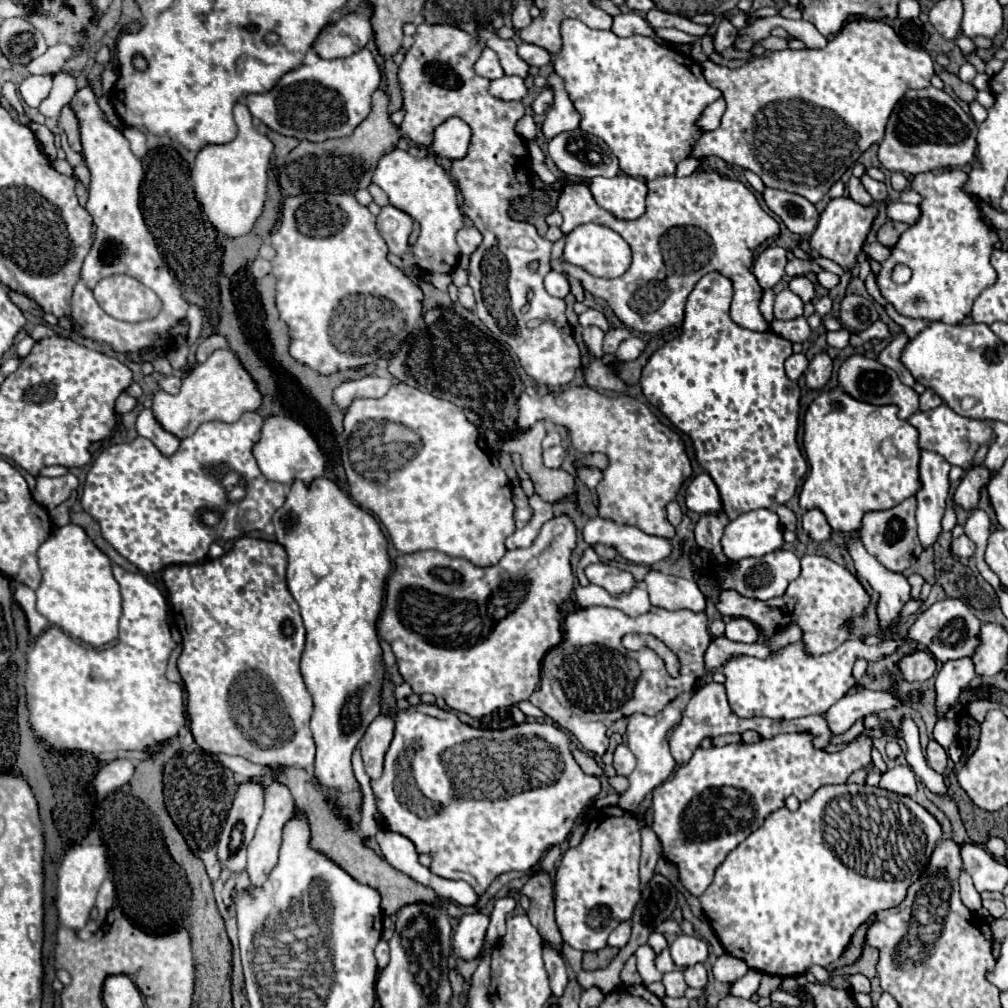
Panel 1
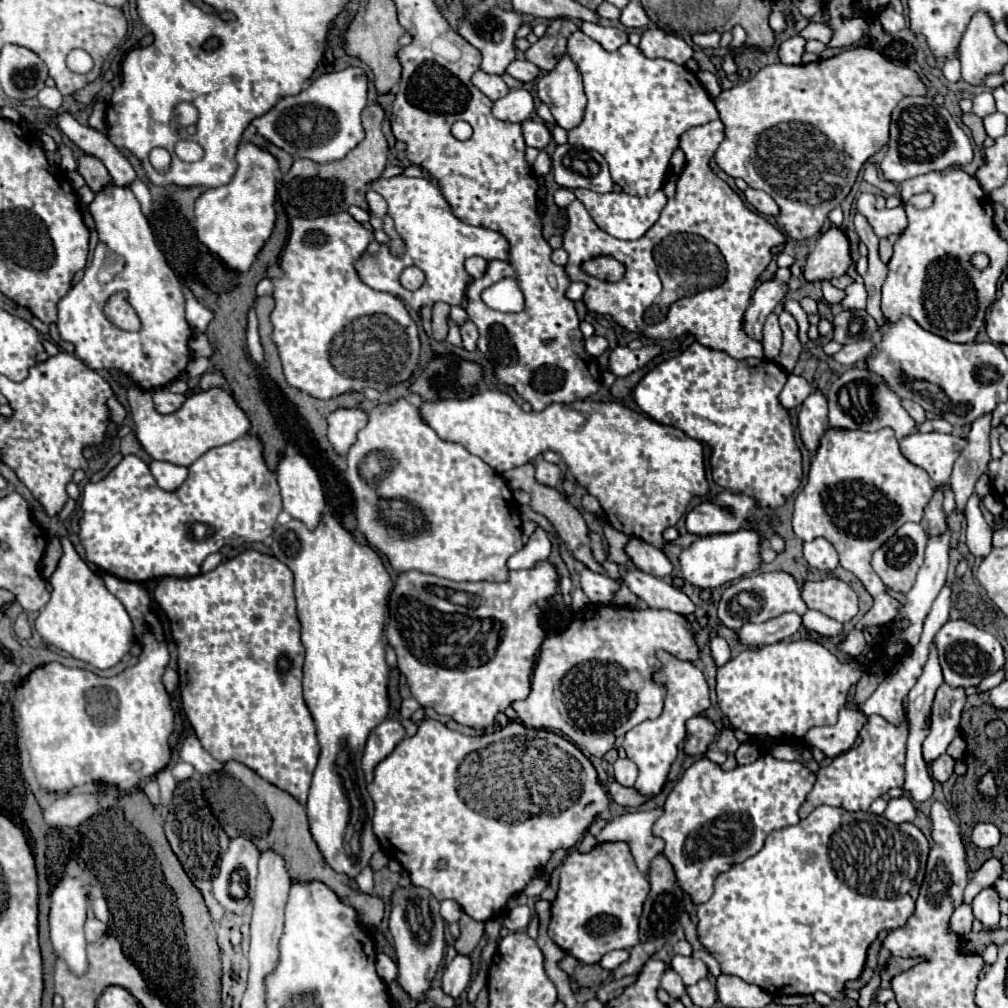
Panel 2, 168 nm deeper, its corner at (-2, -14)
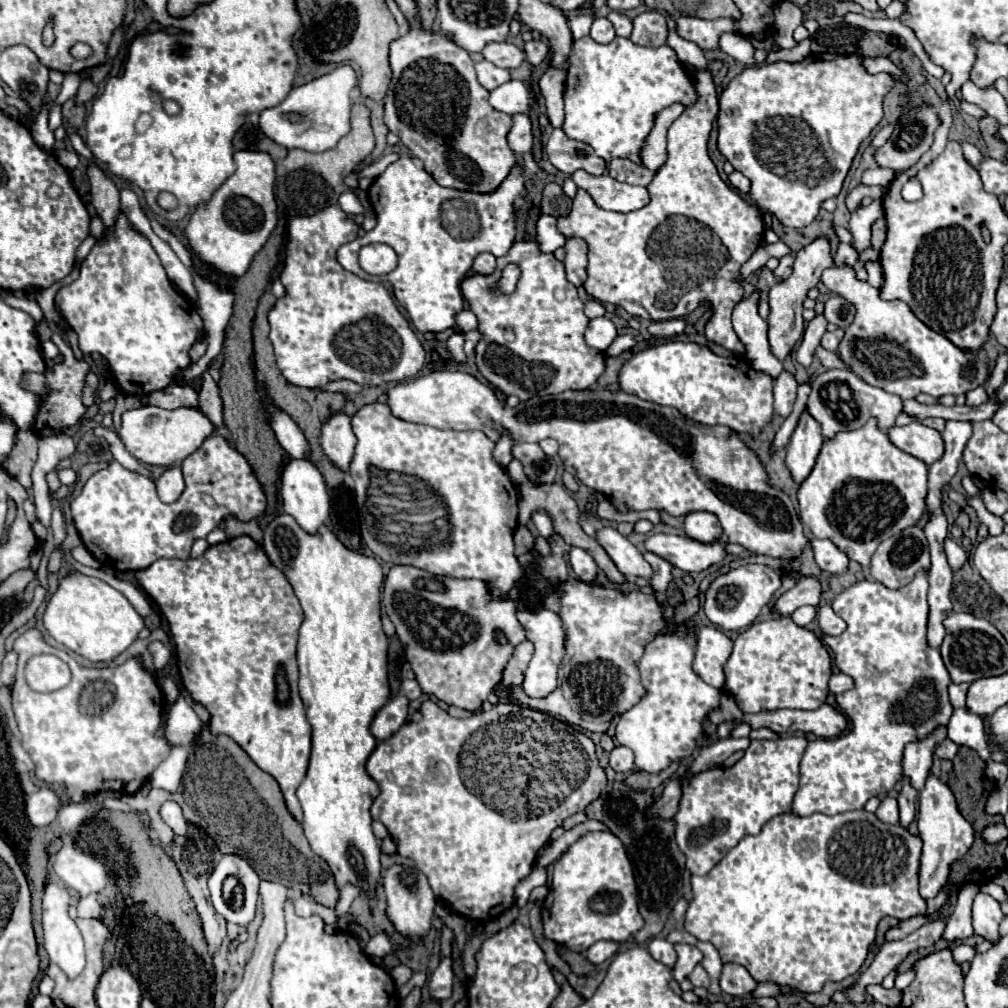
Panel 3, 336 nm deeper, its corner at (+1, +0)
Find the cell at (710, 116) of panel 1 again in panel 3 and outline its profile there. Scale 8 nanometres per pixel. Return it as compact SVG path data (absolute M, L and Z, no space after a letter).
M696 72L694 86L698 98L682 112L680 118L672 122L668 130L668 158L646 186L650 202L634 212L612 212L596 206L586 190L578 190L572 212L566 218L558 218L558 228L564 232L564 236L578 236L588 244L588 280L584 282L584 288L592 298L598 302L616 304L636 318L648 318L654 322L682 318L700 304L708 302L714 314L706 324L706 338L732 352L744 352L744 346L732 328L730 316L744 294L738 280L738 270L760 246L764 222L756 208L748 206L726 182L722 182L714 162L708 156L706 144L718 112L718 100L710 72Z

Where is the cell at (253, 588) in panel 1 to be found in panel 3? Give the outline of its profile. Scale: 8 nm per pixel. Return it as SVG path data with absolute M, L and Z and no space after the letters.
M238 536L210 546L200 558L160 558L148 568L136 572L136 580L166 616L176 646L182 682L192 698L212 714L212 732L232 736L256 766L278 782L288 812L300 822L302 808L296 798L296 788L308 770L312 728L298 696L296 642L304 612L292 586L284 580L284 574L270 564L260 544L250 536Z

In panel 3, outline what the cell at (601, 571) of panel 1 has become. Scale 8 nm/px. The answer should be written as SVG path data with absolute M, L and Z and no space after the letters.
M570 548L570 566L580 580L584 580L584 582L596 580L598 566L596 566L594 558L588 552L584 552L582 548Z

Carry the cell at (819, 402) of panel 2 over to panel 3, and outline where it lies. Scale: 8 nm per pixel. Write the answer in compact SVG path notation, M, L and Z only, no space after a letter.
M802 412L786 452L786 466L796 484L804 482L810 476L822 442L824 438L820 436L820 424L816 424L816 420L808 416L808 412Z

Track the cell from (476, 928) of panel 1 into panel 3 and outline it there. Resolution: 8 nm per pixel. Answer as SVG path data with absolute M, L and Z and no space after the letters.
M444 958L440 966L432 972L428 990L430 990L430 996L436 1000L444 1000L452 994L452 960L450 958Z

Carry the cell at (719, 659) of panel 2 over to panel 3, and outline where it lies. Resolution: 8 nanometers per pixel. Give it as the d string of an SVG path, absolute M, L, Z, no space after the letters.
M702 628L698 632L698 650L694 658L694 672L710 686L724 688L724 664L732 654L732 640L716 628Z

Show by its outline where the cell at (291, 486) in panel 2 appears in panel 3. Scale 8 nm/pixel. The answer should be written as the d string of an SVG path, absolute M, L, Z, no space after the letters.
M290 460L284 466L280 494L282 494L284 512L290 514L304 532L316 534L320 526L330 522L330 496L328 496L328 488L326 488L324 476L318 472L318 468L310 460Z

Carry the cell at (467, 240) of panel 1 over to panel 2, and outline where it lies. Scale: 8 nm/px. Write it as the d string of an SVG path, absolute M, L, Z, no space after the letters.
M471 256L471 258L465 260L465 270L467 270L467 274L473 276L473 278L483 276L485 268L487 268L487 260L481 258L481 256Z

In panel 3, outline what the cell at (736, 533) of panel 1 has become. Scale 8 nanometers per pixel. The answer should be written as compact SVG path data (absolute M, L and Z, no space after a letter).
M652 534L644 540L644 548L688 574L702 572L726 556L722 542L696 544L696 540L674 534Z

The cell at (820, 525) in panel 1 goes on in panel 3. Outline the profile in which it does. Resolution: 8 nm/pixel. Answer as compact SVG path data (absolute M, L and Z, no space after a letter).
M812 538L810 546L814 550L816 564L822 568L822 572L838 576L838 574L844 574L848 570L848 556L844 552L840 552L830 540Z

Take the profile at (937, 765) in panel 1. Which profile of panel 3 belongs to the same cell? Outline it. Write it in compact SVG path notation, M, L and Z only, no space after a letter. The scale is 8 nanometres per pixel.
M944 738L944 740L936 746L936 750L934 750L934 754L936 754L938 758L944 758L944 760L952 760L952 758L956 756L956 752L958 752L958 744L954 744L954 742L948 740L948 738Z

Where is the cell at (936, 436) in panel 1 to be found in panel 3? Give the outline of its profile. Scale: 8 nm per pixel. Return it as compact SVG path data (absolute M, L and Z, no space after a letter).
M918 420L902 428L890 428L888 438L896 448L922 460L926 466L930 466L944 454L944 440L940 440L940 434Z

